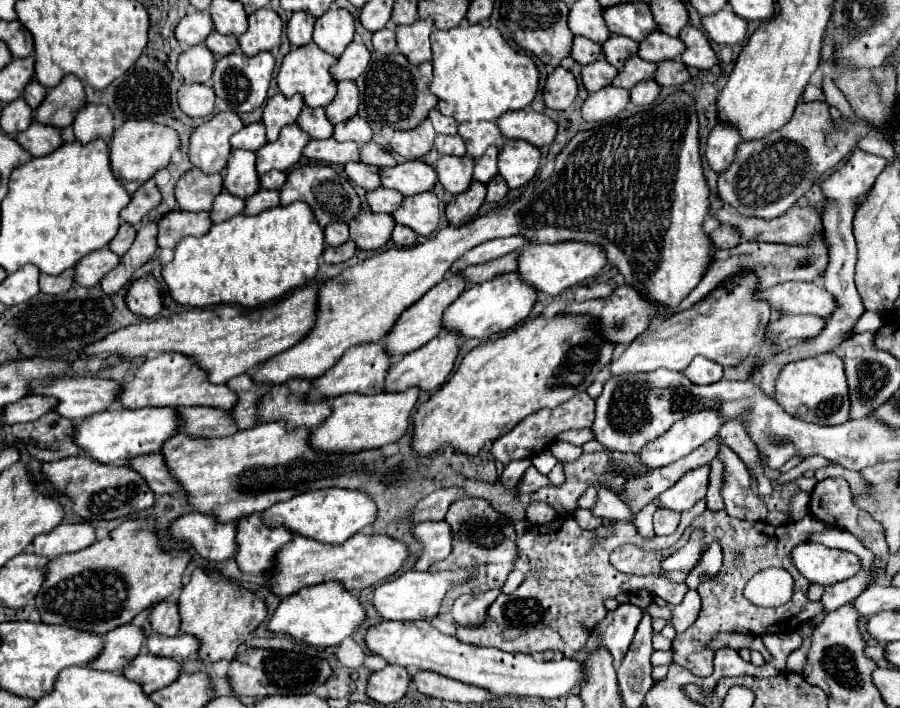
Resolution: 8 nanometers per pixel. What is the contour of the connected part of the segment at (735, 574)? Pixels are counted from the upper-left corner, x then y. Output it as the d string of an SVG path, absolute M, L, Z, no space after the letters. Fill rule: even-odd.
M707 509L703 515L699 515L693 521L693 525L688 527L681 539L670 548L656 551L655 555L655 551L647 552L635 545L627 544L616 548L611 553L610 562L623 573L639 576L661 575L661 561L684 546L689 541L694 529L701 529L705 533L703 542L711 543L717 539L721 543L723 567L721 567L717 581L705 581L697 587L703 607L701 607L697 621L685 633L675 637L675 641L673 641L673 653L675 653L673 661L675 663L687 667L697 677L709 677L713 673L713 655L715 653L711 649L705 649L705 643L709 643L715 637L715 633L719 633L719 631L737 631L737 633L751 633L751 635L787 633L787 631L795 631L807 619L819 615L821 603L811 603L805 595L811 583L805 577L801 577L801 573L797 573L795 565L789 559L791 549L799 543L805 543L805 537L811 531L827 529L825 523L821 523L819 519L813 519L811 515L803 517L803 521L799 521L799 523L785 523L781 527L773 527L773 525L763 523L763 521L755 521L755 523L741 521L741 519L729 517L725 511L715 513L715 511ZM769 567L783 567L785 571L789 571L793 581L795 581L795 593L793 593L791 601L787 601L785 605L767 609L767 607L757 607L757 605L749 603L743 597L743 587L755 573L769 569Z

